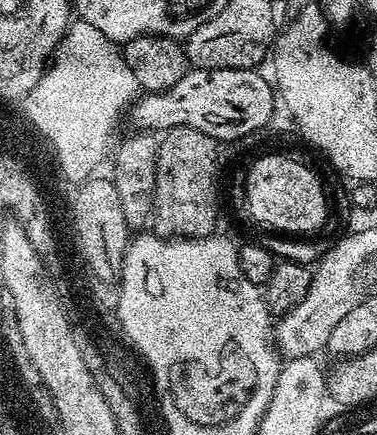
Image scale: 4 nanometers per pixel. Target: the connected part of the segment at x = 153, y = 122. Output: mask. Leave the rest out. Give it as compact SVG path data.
M254 68L248 70L187 69L186 75L180 80L176 80L176 84L172 84L172 88L161 92L143 93L129 107L128 118L131 118L138 125L137 129L142 132L165 132L172 129L173 126L191 126L208 136L218 139L219 143L237 143L250 132L255 132L256 129L271 125L270 117L274 114L276 90L269 81L266 83L257 74L258 72Z

